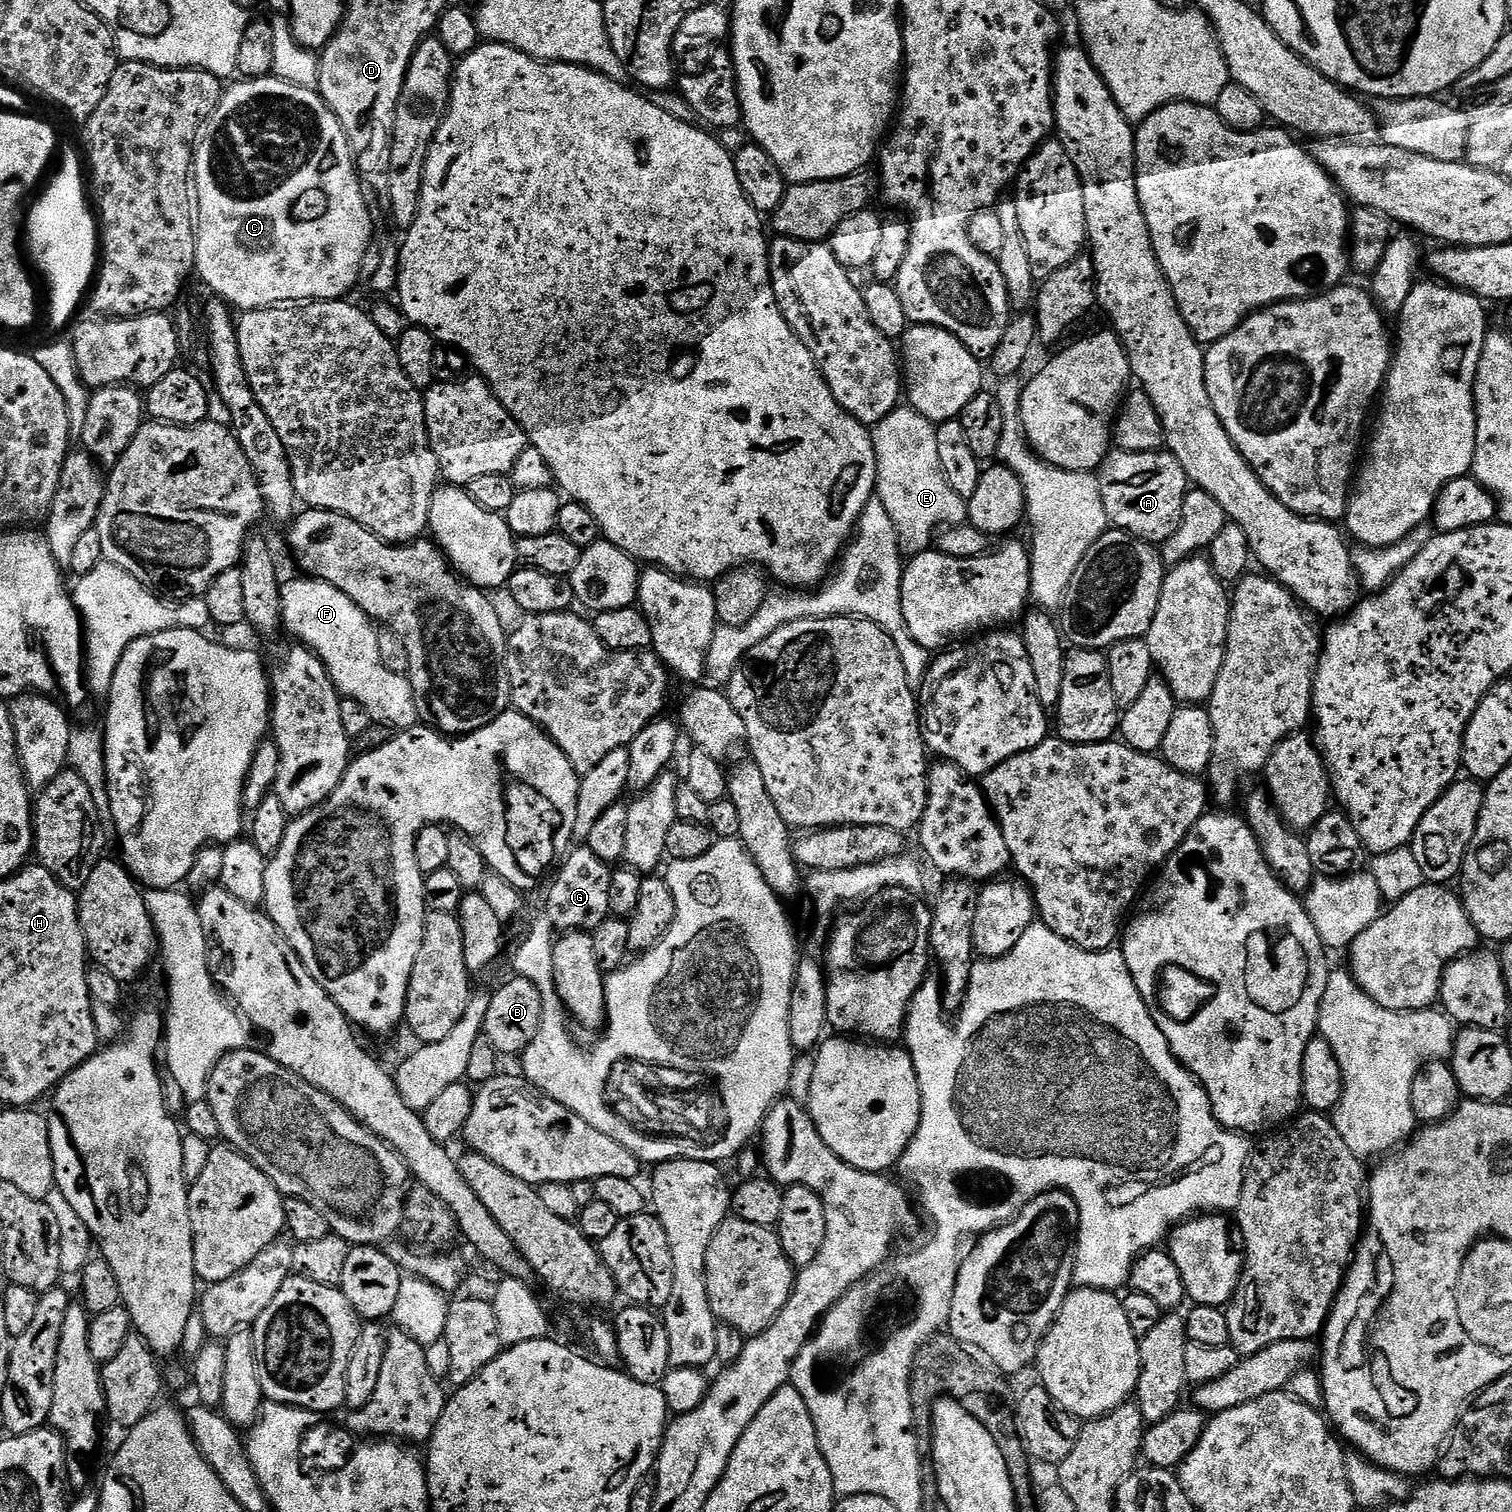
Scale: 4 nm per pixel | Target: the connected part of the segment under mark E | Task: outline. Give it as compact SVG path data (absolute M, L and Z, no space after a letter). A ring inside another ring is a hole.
M900 406L882 418L871 434L876 455L875 495L886 506L890 522L894 522L900 551L904 554L929 551L941 530L963 524L968 518L968 502L950 490L950 482L942 474L936 424L913 407Z

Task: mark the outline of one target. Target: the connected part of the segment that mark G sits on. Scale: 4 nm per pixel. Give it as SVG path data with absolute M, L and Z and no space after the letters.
M586 846L576 849L563 857L559 865L560 873L556 881L548 888L548 920L557 928L557 933L587 932L597 928L603 920L610 916L610 882L613 869L594 850Z

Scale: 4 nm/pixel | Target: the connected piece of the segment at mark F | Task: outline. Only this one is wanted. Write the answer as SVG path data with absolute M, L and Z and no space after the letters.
M299 578L300 580L285 579L280 586L282 598L283 627L288 628L292 636L297 636L303 647L312 649L316 657L323 662L328 671L328 677L336 683L336 690L341 697L348 697L354 702L361 703L369 712L371 719L396 728L392 730L407 730L417 727L416 703L412 701L412 685L401 673L386 670L380 657L380 632L371 616L368 616L342 590L327 584L319 578Z

